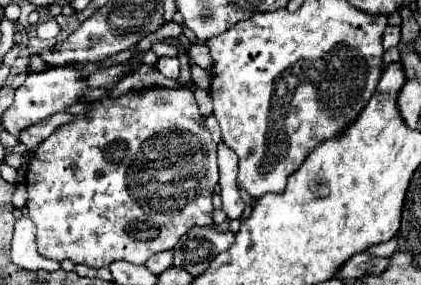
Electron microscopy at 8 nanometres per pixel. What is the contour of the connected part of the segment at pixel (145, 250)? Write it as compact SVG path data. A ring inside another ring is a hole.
M145 87L139 93L125 93L121 97L103 97L99 101L93 101L89 105L89 111L83 115L75 115L71 123L57 127L39 147L33 151L29 167L27 167L27 209L29 217L35 221L37 227L37 251L39 255L55 261L71 259L73 263L83 263L89 267L109 267L113 261L129 261L133 265L143 265L151 255L159 251L173 249L175 243L193 227L193 225L213 225L213 189L219 181L219 169L217 169L217 143L211 139L211 133L203 125L203 115L195 103L193 91L175 91L167 87ZM197 163L197 175L195 171L187 171L185 167Z

